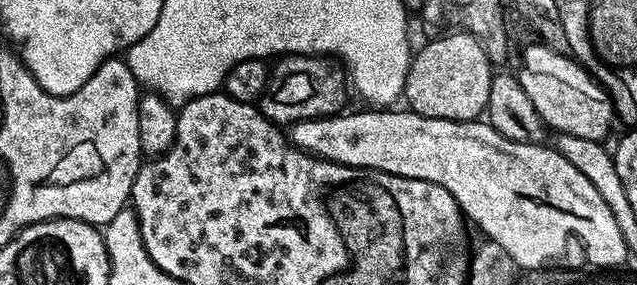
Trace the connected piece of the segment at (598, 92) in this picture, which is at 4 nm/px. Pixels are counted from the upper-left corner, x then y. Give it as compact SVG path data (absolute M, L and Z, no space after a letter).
M556 51L552 56L552 73L544 69L519 70L518 76L526 95L544 120L549 130L557 134L578 136L581 139L603 142L604 136L612 129L614 110L612 98L609 97L603 85L596 80L591 72L588 73L579 60Z

